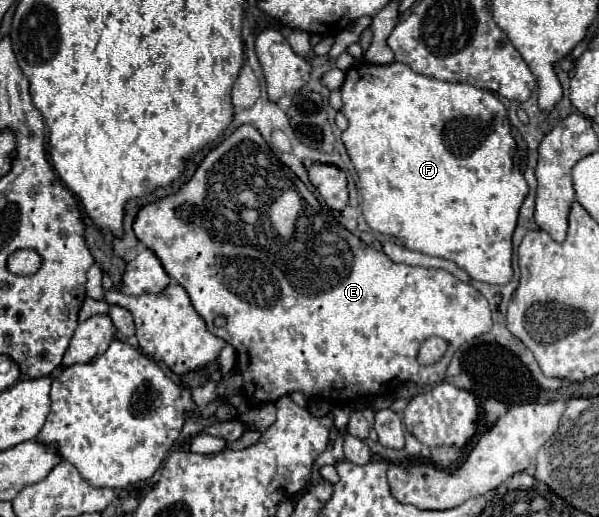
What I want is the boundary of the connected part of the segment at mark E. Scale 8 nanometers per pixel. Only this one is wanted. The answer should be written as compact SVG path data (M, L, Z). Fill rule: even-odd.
M241 125L201 161L189 183L175 195L145 205L137 213L133 229L137 239L159 257L169 277L189 293L195 311L207 327L215 327L213 319L225 313L225 329L209 331L235 347L237 371L243 375L243 393L253 403L277 401L295 391L301 391L307 399L319 395L333 403L349 403L357 395L387 395L407 381L435 385L445 379L455 349L491 329L489 303L473 285L459 281L445 269L393 263L383 251L373 251L373 247L365 245L323 211L311 191L309 219L301 213L295 235L289 241L281 241L265 209L245 207L231 199L231 191L247 191L247 181L263 181L265 189L277 189L277 193L295 187L307 201L307 187L279 161L261 133L251 125ZM265 281L277 283L283 289L267 297L261 289ZM433 335L447 339L451 347L439 363L423 367L417 363L417 351Z

